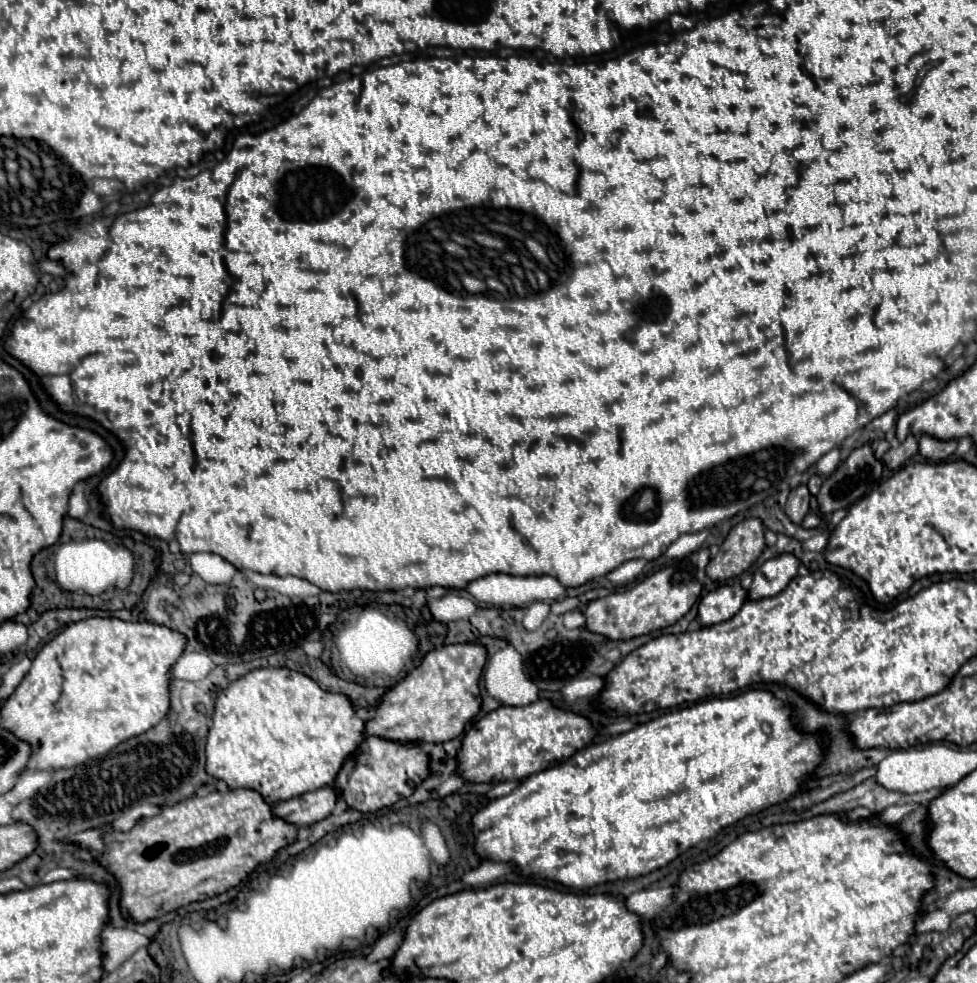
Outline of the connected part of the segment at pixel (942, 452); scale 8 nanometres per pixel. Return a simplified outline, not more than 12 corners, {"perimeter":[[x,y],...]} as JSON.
{"perimeter":[[920,436],[920,454],[930,460],[948,460],[958,440]]}

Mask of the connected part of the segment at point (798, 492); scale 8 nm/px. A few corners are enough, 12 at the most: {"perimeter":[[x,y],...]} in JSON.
{"perimeter":[[806,484],[794,488],[786,502],[786,514],[800,524],[810,510]]}

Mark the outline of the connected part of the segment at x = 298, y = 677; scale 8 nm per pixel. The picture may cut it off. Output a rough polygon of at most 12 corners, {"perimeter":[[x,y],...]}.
{"perimeter":[[256,668],[218,694],[206,770],[266,802],[334,784],[366,722]]}

